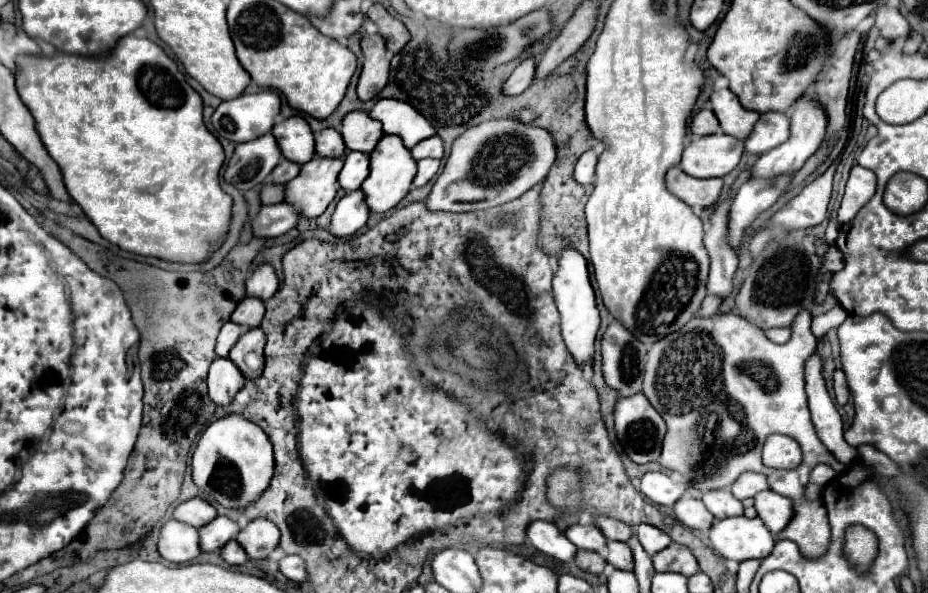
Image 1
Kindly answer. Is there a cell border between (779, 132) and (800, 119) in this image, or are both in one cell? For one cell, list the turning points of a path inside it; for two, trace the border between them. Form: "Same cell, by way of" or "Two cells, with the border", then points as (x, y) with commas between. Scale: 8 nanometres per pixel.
Two cells, with the border (756, 157), (765, 152), (770, 152), (773, 148), (784, 144), (789, 139), (789, 113)

